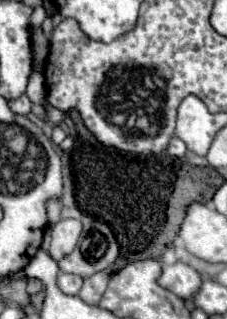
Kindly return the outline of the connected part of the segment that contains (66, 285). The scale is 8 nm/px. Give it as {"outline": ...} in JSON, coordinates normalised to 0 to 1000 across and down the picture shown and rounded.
{"outline":[[[260,856],[251,868],[251,900],[295,918],[295,925],[339,925],[348,906],[366,893],[366,875],[339,868],[339,862],[313,862],[313,856]]]}

